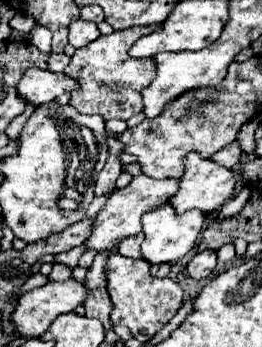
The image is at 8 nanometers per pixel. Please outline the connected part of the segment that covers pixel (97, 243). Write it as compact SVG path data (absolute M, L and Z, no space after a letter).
M147 174L133 176L131 184L125 186L123 190L115 190L111 194L109 202L105 204L105 208L97 214L97 220L93 224L93 232L85 240L85 246L89 250L95 250L95 252L111 250L117 244L115 240L123 240L127 236L133 236L137 232L141 232L141 216L143 216L143 212L147 212L151 208L157 208L159 204L167 202L177 192L179 182L181 182L181 178L161 178L161 180L155 180L155 178L147 176Z

